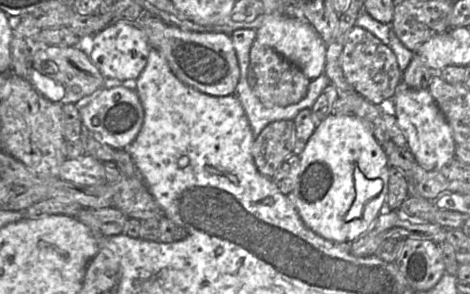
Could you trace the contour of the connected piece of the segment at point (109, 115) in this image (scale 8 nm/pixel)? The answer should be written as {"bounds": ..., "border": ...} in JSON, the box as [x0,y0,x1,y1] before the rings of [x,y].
{"bounds":[75,86,144,150],"border":[[[126,86],[102,88],[83,103],[77,102],[75,104],[79,109],[84,128],[116,150],[127,149],[141,130],[144,109],[136,91]]]}

